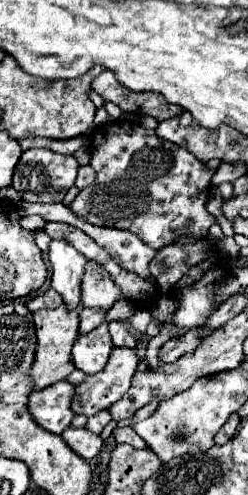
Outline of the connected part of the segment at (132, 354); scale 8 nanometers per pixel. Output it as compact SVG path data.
M113 349L105 369L95 375L87 375L87 379L75 387L71 401L73 413L91 417L119 401L129 391L137 363L139 357L135 349Z

